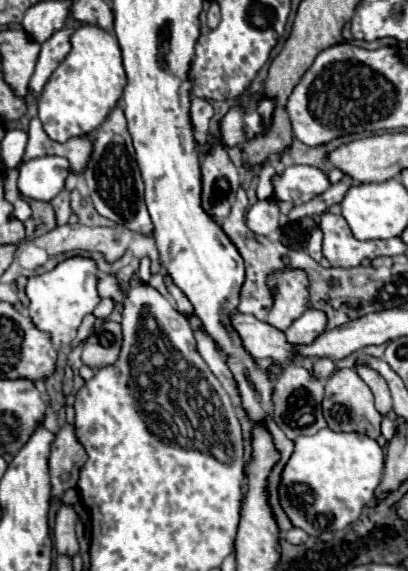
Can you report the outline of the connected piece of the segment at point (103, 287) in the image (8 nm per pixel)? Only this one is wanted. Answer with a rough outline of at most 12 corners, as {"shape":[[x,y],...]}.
{"shape":[[115,274],[101,278],[97,290],[101,298],[115,304],[125,300],[127,288],[119,284]]}

